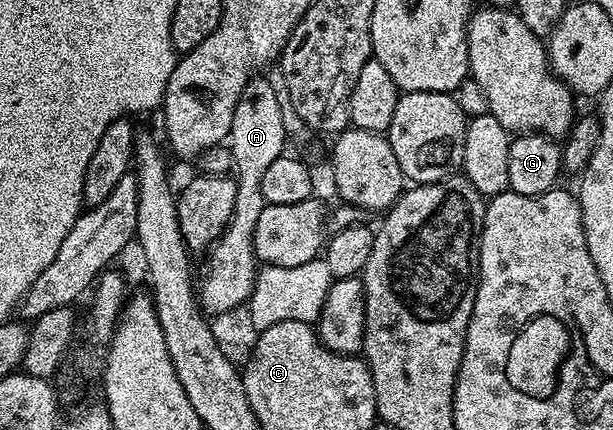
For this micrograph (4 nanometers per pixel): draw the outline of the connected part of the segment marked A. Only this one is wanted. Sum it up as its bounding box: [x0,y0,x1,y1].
[198,78,286,317]

